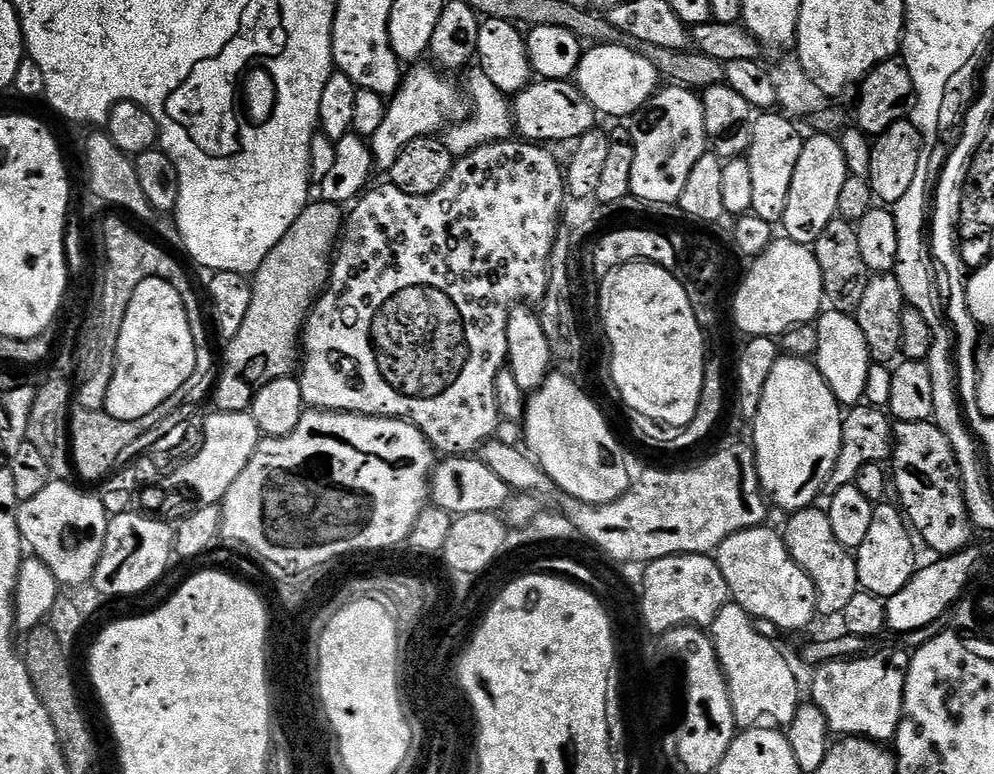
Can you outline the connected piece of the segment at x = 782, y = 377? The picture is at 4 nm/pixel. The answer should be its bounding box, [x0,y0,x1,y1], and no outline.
[750,355,844,514]

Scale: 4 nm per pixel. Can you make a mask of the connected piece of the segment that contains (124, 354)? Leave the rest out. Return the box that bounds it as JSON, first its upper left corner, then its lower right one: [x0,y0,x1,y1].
[103,278,196,422]

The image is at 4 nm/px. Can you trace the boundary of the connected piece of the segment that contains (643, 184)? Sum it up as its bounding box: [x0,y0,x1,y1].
[628,86,710,205]

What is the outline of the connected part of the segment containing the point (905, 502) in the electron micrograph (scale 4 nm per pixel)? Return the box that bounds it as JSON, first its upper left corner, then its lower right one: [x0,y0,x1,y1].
[890,422,974,557]

